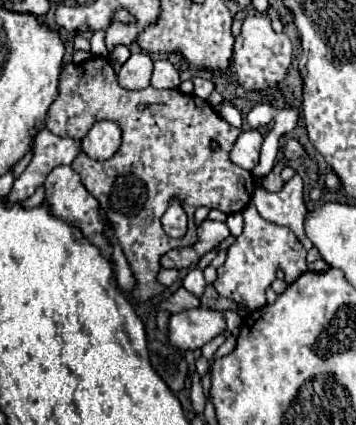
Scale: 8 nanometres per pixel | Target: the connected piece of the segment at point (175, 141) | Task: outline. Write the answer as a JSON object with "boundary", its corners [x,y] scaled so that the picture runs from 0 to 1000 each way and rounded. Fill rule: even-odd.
{"boundary":[[[270,132],[230,151],[191,146],[169,174],[169,226],[140,249],[129,301],[157,320],[228,329],[275,282],[315,282],[343,296],[337,353],[292,381],[219,367],[202,395],[219,409],[230,405],[230,433],[281,475],[376,635],[382,678],[371,696],[382,706],[416,706],[461,687],[461,673],[438,664],[449,602],[494,579],[539,574],[545,494],[584,485],[629,504],[680,499],[708,471],[719,419],[708,405],[663,391],[640,367],[674,306],[618,278],[579,235],[500,212],[438,212],[427,202],[348,212],[298,136]],[[388,245],[404,245],[404,259],[388,259]],[[596,329],[612,334],[612,353],[590,348]],[[483,461],[511,471],[528,504],[528,546],[500,565],[466,555],[449,532],[449,513]]]}

